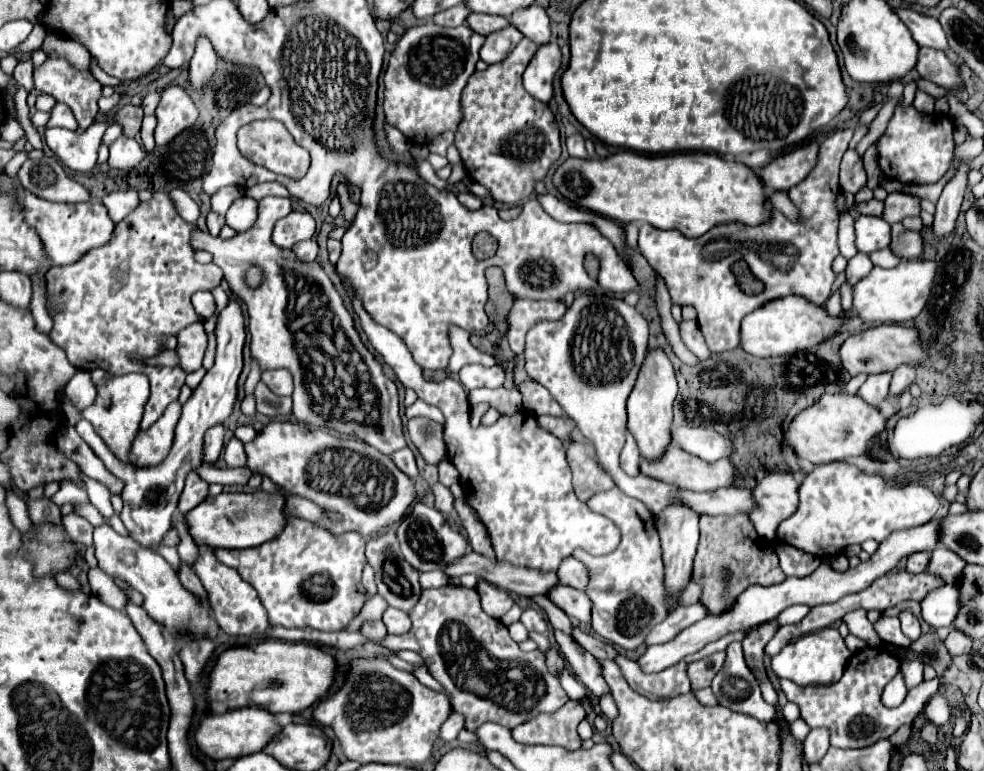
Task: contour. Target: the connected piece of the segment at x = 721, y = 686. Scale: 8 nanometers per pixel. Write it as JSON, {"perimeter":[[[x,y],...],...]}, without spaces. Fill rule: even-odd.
{"perimeter":[[[731,642],[727,646],[725,664],[713,678],[711,688],[721,706],[755,716],[765,722],[773,720],[775,716],[775,708],[771,704],[765,704],[753,672],[745,664],[741,642]]]}

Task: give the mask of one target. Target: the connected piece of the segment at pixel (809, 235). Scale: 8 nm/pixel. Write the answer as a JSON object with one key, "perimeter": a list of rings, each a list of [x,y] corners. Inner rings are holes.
{"perimeter":[[[839,130],[833,136],[825,138],[821,142],[819,150],[819,164],[813,168],[813,172],[797,186],[789,190],[791,202],[801,210],[803,224],[789,222],[781,212],[773,210],[773,218],[759,226],[741,226],[741,224],[727,224],[727,226],[715,226],[707,234],[699,238],[687,238],[677,230],[659,230],[651,224],[639,225],[638,248],[643,256],[649,260],[649,264],[661,274],[665,280],[665,286],[671,294],[671,304],[677,306],[693,306],[699,314],[699,328],[705,336],[705,342],[711,352],[727,352],[741,346],[741,320],[753,312],[755,308],[775,300],[783,298],[787,294],[799,294],[809,300],[815,300],[817,304],[823,304],[831,296],[831,286],[835,282],[835,272],[831,270],[831,262],[839,254],[837,246],[837,226],[839,226],[839,210],[837,210],[837,198],[841,194],[839,186],[839,164],[843,154],[849,148],[849,142],[853,138],[853,130]],[[733,260],[745,260],[751,268],[751,272],[765,284],[765,290],[759,296],[747,296],[739,290],[737,280],[733,280],[731,264]]]}

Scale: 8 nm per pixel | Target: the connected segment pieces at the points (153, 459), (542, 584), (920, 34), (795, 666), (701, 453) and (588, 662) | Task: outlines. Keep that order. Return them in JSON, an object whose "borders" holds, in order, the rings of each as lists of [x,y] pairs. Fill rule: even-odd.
{"borders":[[[[173,402],[167,406],[163,416],[149,428],[135,436],[133,448],[129,450],[129,462],[133,466],[157,466],[165,460],[173,444],[173,432],[181,416],[181,404]]],[[[469,550],[461,560],[455,560],[453,564],[449,564],[449,568],[443,568],[443,572],[451,578],[457,578],[463,574],[475,574],[503,590],[509,590],[521,596],[547,594],[559,584],[555,572],[537,572],[531,568],[517,568],[499,560],[491,562],[473,550]]],[[[897,8],[895,12],[897,12],[897,16],[901,18],[901,22],[911,30],[911,34],[913,34],[913,38],[915,38],[915,42],[917,42],[919,46],[929,46],[929,48],[945,50],[947,56],[949,56],[953,62],[961,64],[959,56],[949,48],[947,38],[945,38],[945,32],[943,32],[943,28],[941,28],[941,24],[939,24],[937,18],[925,16],[925,14],[921,14],[921,12],[911,10],[911,8]]],[[[827,627],[787,644],[777,656],[773,656],[771,668],[779,678],[789,678],[799,686],[827,686],[841,678],[849,656],[851,652],[845,646],[843,636],[837,629]]],[[[673,428],[673,442],[677,442],[685,452],[707,462],[733,456],[733,440],[709,428]]],[[[555,630],[553,632],[557,644],[559,644],[559,650],[561,654],[565,656],[567,664],[571,666],[571,672],[595,694],[595,696],[603,696],[609,686],[605,684],[603,676],[601,676],[601,664],[599,660],[587,652],[583,646],[579,646],[569,634],[561,632],[561,630]]]]}

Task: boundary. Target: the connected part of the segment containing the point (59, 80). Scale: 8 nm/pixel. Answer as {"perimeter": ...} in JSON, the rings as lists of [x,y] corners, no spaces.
{"perimeter":[[[49,56],[41,66],[37,66],[33,70],[33,82],[35,82],[35,88],[39,92],[45,92],[45,94],[51,94],[57,102],[63,102],[67,104],[79,126],[89,126],[97,114],[97,102],[101,98],[101,92],[103,92],[103,86],[91,76],[91,72],[79,72],[77,68],[73,68],[73,64],[69,64],[69,60],[65,60],[63,56],[57,58],[57,56]]]}

